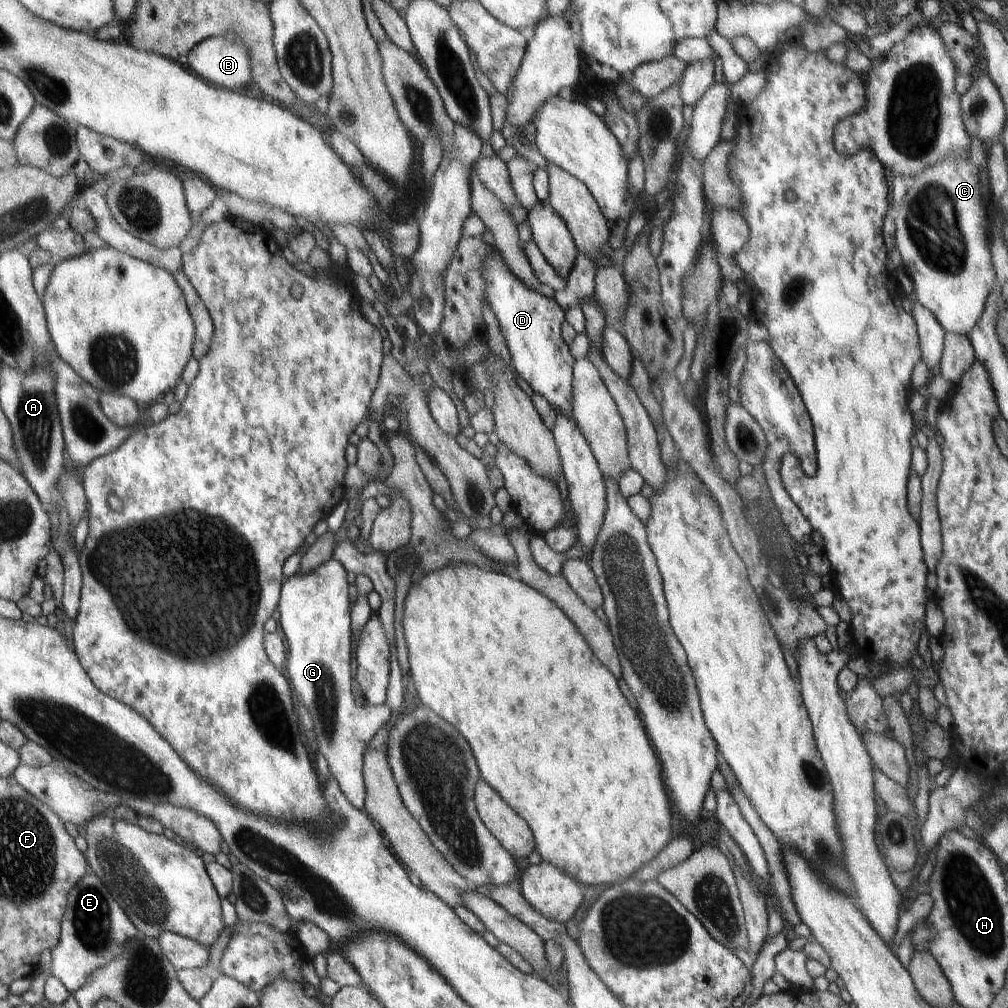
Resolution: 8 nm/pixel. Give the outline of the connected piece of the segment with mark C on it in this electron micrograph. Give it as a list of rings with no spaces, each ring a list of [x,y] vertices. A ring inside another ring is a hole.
[[[971,139],[969,152],[963,155],[962,159],[942,159],[939,163],[924,169],[918,176],[909,181],[908,190],[900,205],[894,209],[895,214],[892,216],[895,224],[895,245],[903,262],[902,270],[913,282],[913,293],[916,299],[925,309],[932,312],[933,317],[947,333],[964,335],[965,337],[976,326],[989,294],[994,291],[994,288],[998,287],[990,252],[992,243],[990,226],[992,226],[992,208],[995,206],[995,201],[992,199],[987,171],[987,152],[989,148],[977,139]]]

